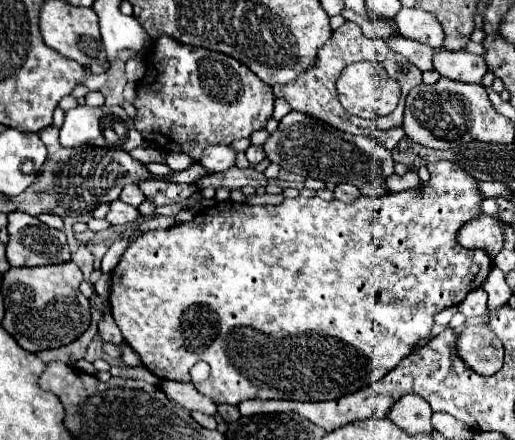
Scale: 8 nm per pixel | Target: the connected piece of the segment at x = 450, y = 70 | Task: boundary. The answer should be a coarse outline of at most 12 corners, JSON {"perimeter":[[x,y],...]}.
{"perimeter":[[439,49],[433,67],[441,77],[481,83],[488,67],[481,55]]}

